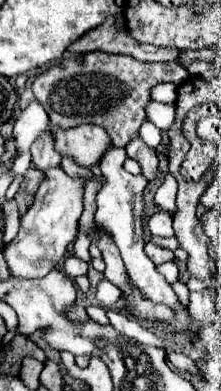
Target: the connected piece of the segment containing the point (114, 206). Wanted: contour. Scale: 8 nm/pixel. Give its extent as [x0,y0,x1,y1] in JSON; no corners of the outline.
[95,148,191,332]

